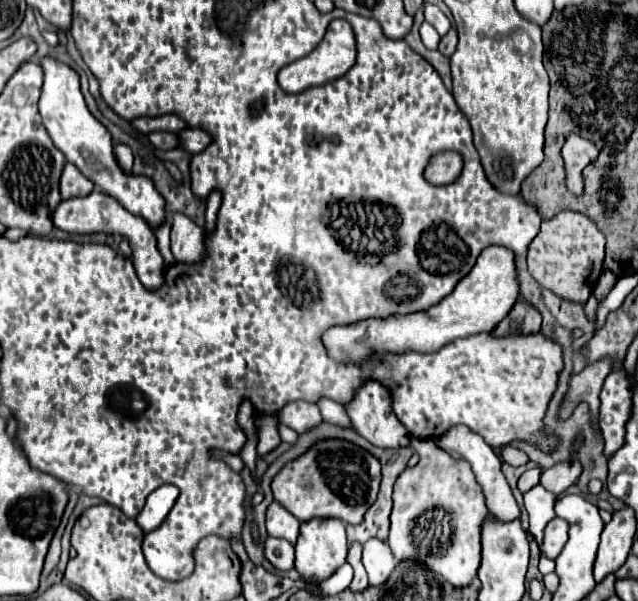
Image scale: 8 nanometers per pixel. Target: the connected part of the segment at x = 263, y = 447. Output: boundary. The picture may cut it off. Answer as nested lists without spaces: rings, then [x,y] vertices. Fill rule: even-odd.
[[[264,416],[266,418],[257,417],[255,425],[258,428],[258,445],[257,458],[263,458],[265,454],[269,454],[271,450],[275,450],[281,443],[281,438],[277,429],[277,416]]]

